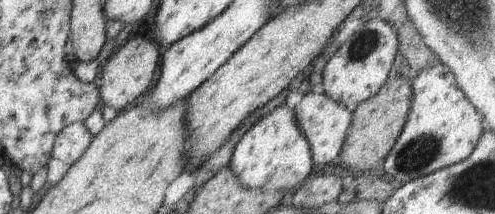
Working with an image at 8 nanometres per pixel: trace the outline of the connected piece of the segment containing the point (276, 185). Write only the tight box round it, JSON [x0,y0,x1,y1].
[229,104,313,192]

